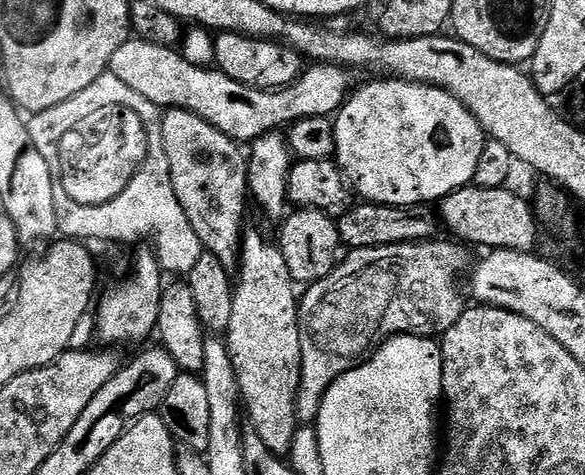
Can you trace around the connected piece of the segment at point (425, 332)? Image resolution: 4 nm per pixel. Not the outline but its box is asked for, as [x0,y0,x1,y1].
[295,240,470,422]

